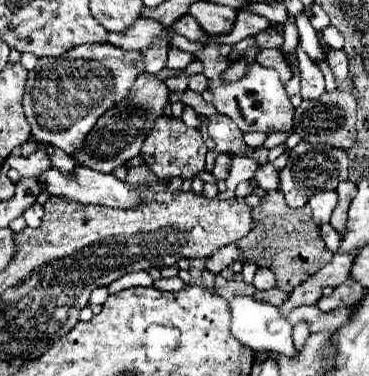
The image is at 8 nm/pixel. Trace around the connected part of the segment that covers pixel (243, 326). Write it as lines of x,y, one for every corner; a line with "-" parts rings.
236,295
232,301
232,333
238,341
248,345
252,351
272,351
286,357
296,357
298,351
294,349
292,341
292,327
290,323
280,315
278,307
258,301
254,297

